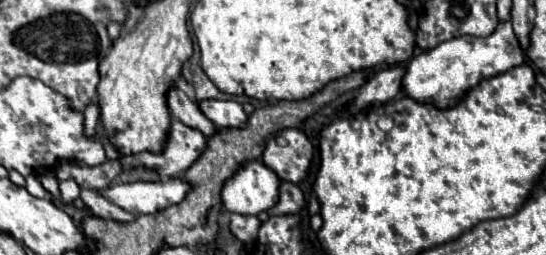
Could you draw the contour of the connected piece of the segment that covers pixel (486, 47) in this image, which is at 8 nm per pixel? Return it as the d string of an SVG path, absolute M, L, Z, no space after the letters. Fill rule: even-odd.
M501 21L489 37L455 37L413 57L405 67L401 87L403 93L415 101L437 105L437 109L449 109L449 105L457 105L457 101L461 101L461 97L465 97L473 85L479 85L483 79L501 75L521 63L523 51L513 33L513 27L509 21Z

